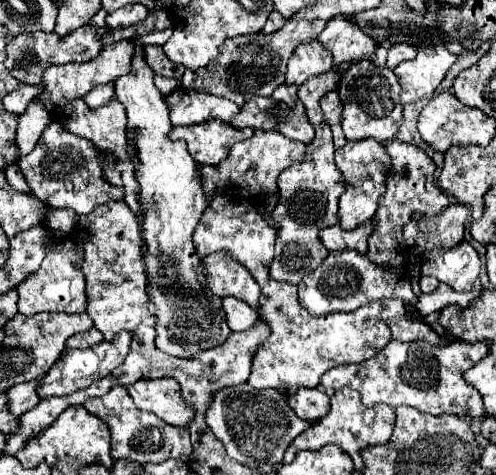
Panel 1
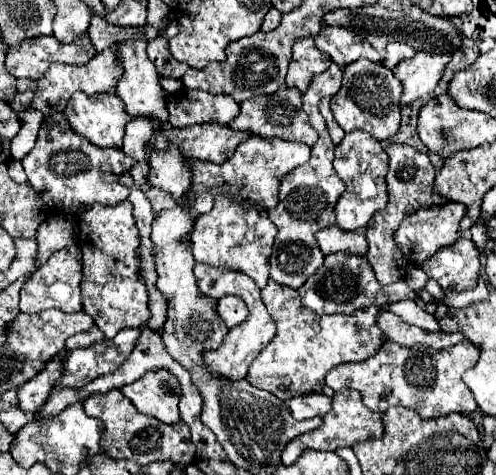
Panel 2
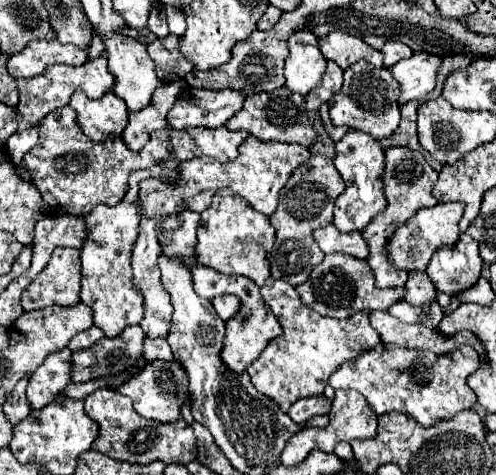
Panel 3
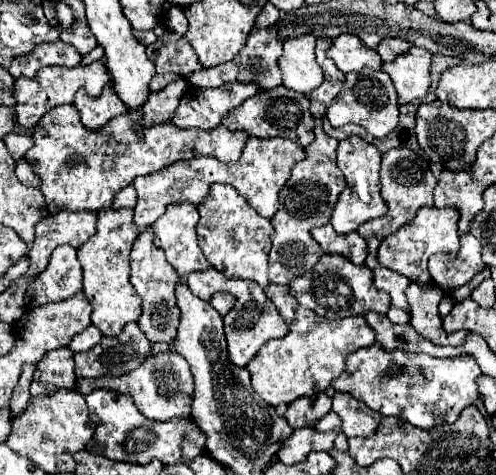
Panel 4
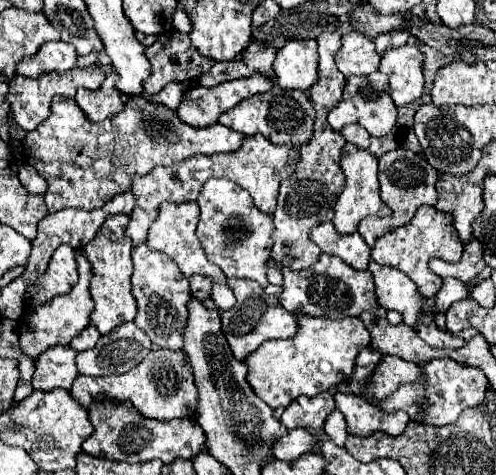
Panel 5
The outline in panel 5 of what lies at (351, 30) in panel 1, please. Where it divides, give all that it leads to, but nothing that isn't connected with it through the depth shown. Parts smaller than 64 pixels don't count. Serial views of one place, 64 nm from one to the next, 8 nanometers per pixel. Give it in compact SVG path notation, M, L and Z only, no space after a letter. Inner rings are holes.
M348 32L340 38L342 46L336 52L336 66L348 78L352 74L372 74L378 70L380 56L374 50L374 42L360 32Z

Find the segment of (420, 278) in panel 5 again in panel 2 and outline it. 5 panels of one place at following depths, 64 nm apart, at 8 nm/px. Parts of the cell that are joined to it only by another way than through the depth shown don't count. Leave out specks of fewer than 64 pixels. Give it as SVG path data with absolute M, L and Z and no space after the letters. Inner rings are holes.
M448 202L446 206L436 206L436 208L422 208L410 214L398 228L396 232L396 242L402 246L404 258L412 264L422 264L426 258L430 258L438 248L450 246L460 238L460 220L464 218L464 204Z

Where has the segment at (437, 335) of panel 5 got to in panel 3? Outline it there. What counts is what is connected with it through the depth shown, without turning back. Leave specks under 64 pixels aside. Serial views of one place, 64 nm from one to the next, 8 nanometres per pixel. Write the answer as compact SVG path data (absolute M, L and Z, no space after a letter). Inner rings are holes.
M408 272L406 300L414 306L424 306L430 304L432 298L436 298L436 288L432 280L428 280L424 272Z

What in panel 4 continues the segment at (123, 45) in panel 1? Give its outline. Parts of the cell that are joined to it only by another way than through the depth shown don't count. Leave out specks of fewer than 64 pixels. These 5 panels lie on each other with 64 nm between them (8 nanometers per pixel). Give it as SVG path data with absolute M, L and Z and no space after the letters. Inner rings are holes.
M96 60L88 66L76 66L76 68L64 68L64 66L48 66L42 68L32 80L30 78L18 78L14 82L14 92L16 92L16 120L22 128L32 130L38 120L54 106L60 104L72 104L74 102L74 94L84 88L88 96L96 98L102 88L110 82L110 74L106 70L104 60Z

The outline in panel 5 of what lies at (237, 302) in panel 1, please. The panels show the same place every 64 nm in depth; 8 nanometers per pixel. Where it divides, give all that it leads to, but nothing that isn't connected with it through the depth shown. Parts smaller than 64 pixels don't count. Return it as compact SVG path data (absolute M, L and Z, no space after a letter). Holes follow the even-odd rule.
M162 202L160 204L160 214L158 218L152 222L150 226L150 232L148 232L148 246L152 250L158 250L158 252L164 252L170 260L174 260L180 268L180 272L188 278L192 274L202 274L202 276L210 276L214 278L214 288L212 288L212 300L216 304L218 310L230 310L236 302L232 290L224 284L224 274L222 270L208 262L198 238L196 238L196 224L198 224L198 204L196 202L184 202L184 204L174 204L174 202Z

